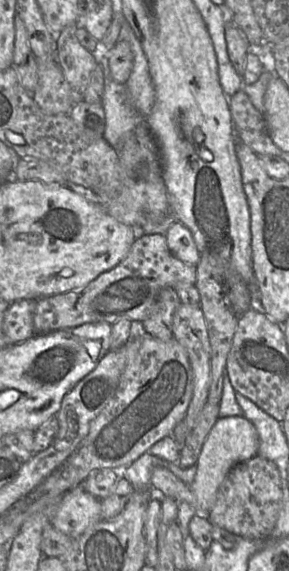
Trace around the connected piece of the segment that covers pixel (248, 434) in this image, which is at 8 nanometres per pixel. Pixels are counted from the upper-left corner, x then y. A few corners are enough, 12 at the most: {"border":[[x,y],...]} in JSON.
{"border":[[244,416],[219,417],[191,484],[155,467],[152,489],[207,515],[230,469],[257,455]]}

